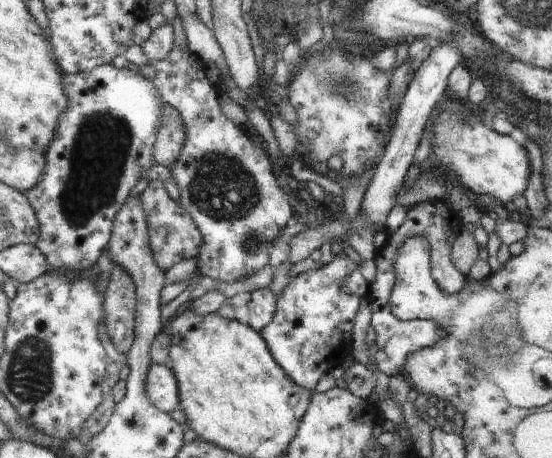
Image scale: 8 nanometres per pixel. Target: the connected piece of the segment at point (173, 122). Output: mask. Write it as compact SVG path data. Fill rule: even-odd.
M165 105L163 126L155 145L155 162L170 170L175 163L179 162L186 142L187 130L183 115L175 107Z

